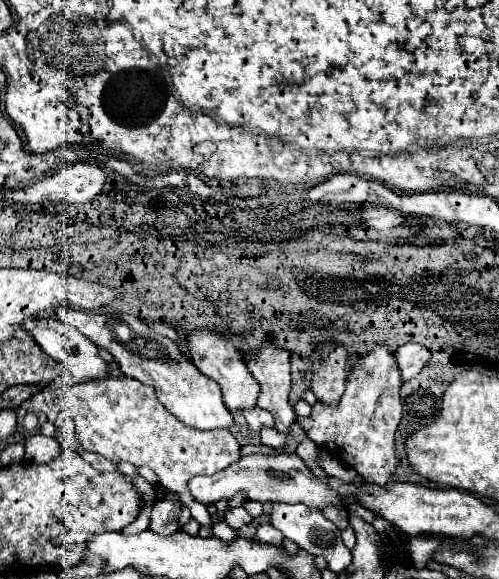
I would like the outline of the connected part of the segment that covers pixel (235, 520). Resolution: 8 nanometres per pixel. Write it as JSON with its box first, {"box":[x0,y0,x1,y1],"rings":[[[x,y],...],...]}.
{"box":[225,506,253,530],"rings":[[[239,506],[239,508],[229,508],[229,510],[225,512],[225,522],[227,522],[233,530],[239,530],[239,528],[247,526],[251,520],[253,520],[253,518],[249,516],[249,512],[247,512],[243,506]]]}

